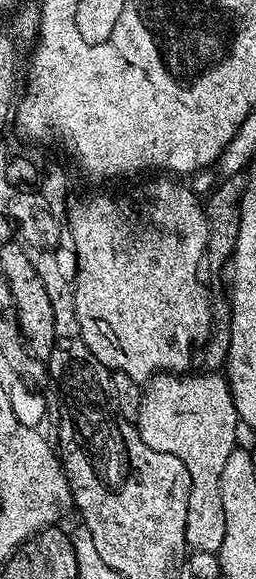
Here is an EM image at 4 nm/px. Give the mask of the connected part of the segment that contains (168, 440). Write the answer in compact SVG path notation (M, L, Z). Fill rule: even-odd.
M204 370L201 373L201 376L185 375L184 384L176 384L178 376L175 372L161 372L153 376L143 389L142 406L134 423L142 442L153 445L160 452L182 458L186 470L192 475L190 502L186 510L186 545L194 546L198 552L216 554L219 553L219 548L221 551L225 547L229 539L226 534L226 510L222 506L220 475L226 466L226 458L230 458L232 451L238 447L236 428L240 424L240 415L234 406L227 375L216 370Z

